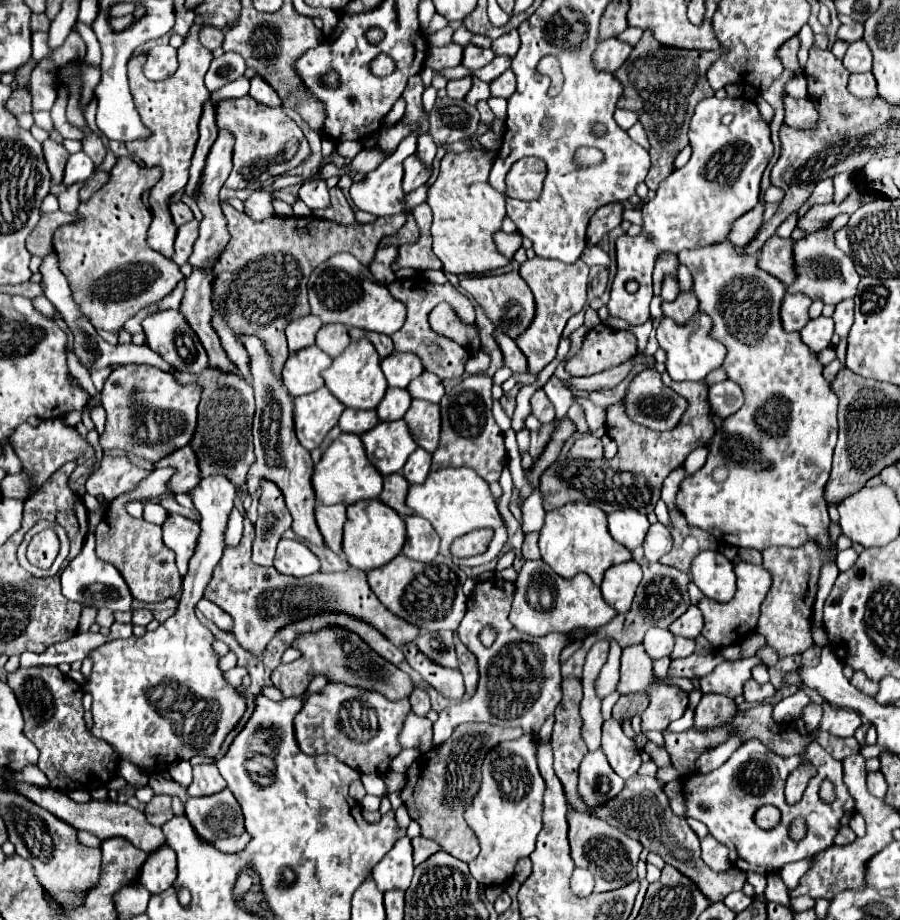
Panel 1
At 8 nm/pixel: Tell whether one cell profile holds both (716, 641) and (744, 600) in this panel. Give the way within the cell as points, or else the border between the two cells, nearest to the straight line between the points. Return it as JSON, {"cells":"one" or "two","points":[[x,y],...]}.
{"cells":"one","points":[[724,618]]}

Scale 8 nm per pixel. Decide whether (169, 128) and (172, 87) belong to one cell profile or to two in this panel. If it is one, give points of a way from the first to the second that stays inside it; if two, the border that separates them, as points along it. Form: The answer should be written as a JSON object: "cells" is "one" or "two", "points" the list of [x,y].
{"cells":"one","points":[[171,108]]}

